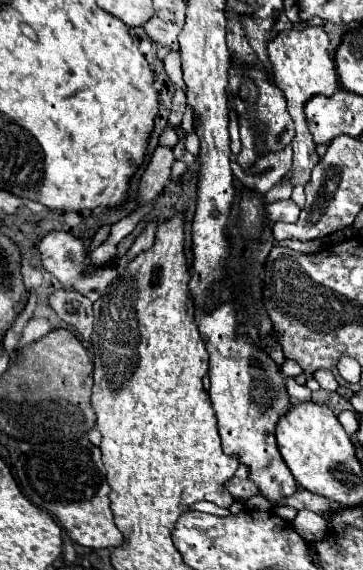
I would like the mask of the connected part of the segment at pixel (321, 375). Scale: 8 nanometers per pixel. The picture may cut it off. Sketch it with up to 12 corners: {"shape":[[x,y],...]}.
{"shape":[[327,369],[313,373],[325,391],[337,391],[337,381]]}

